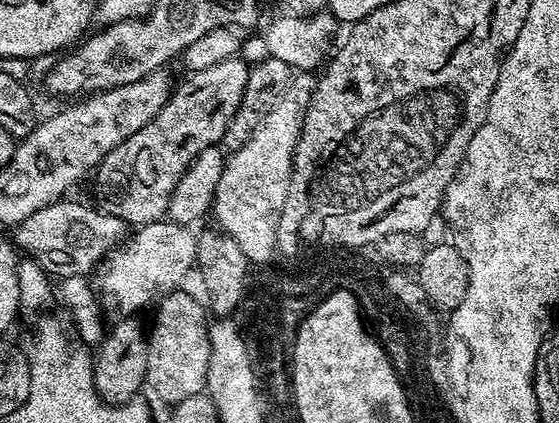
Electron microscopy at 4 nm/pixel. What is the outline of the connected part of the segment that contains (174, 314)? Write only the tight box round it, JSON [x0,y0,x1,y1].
[146,290,212,405]

